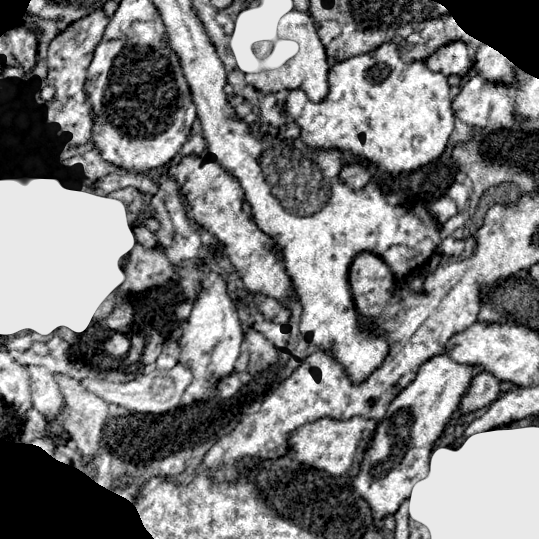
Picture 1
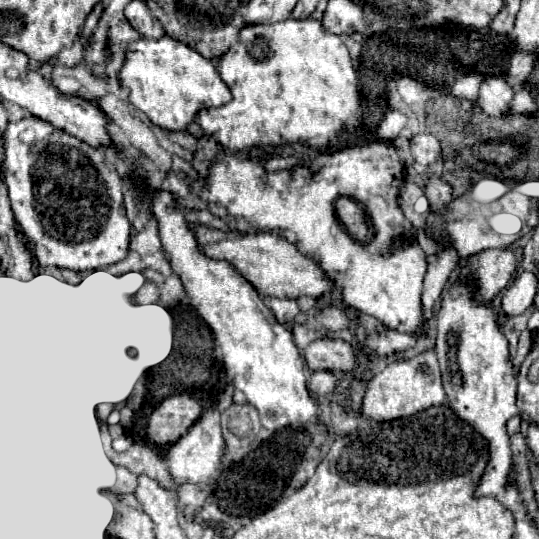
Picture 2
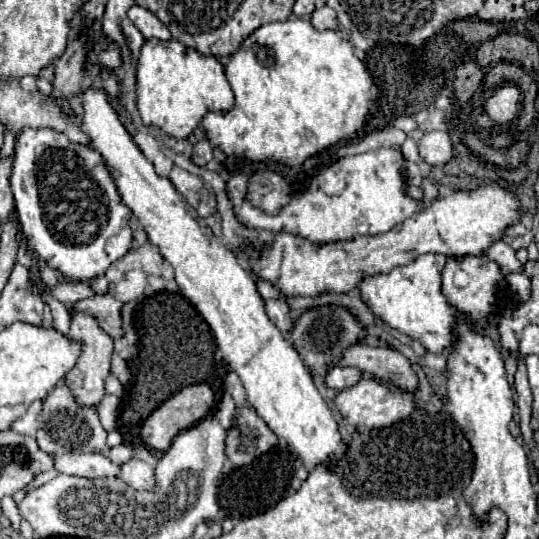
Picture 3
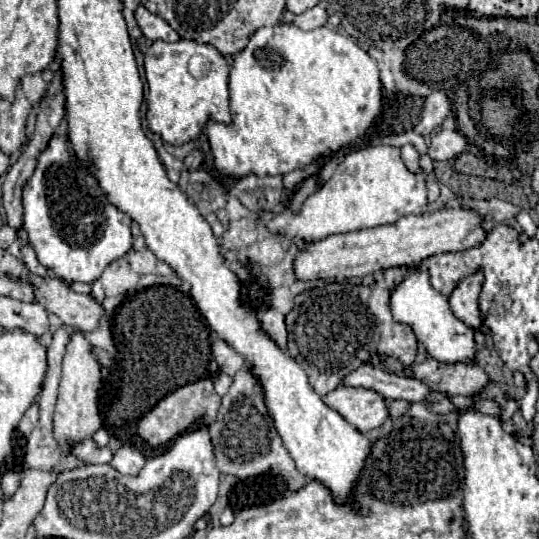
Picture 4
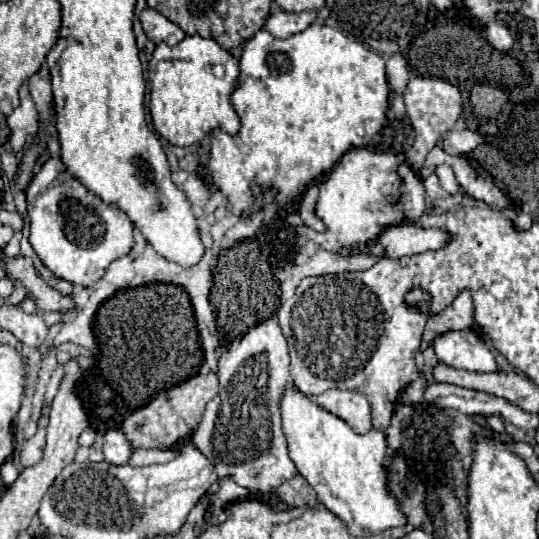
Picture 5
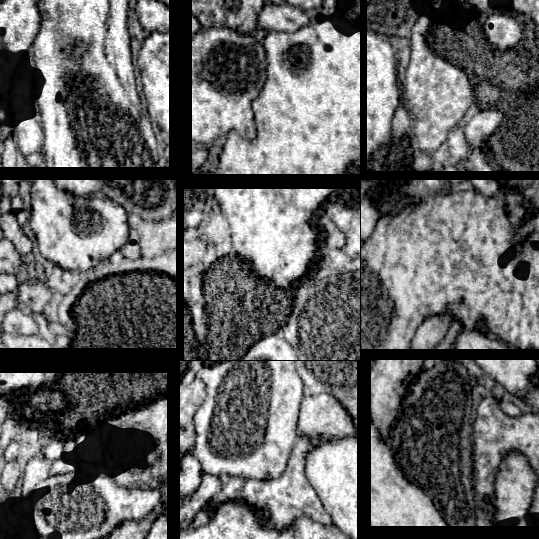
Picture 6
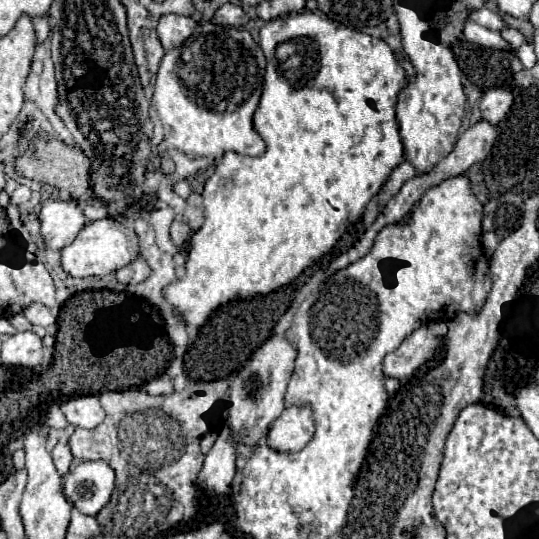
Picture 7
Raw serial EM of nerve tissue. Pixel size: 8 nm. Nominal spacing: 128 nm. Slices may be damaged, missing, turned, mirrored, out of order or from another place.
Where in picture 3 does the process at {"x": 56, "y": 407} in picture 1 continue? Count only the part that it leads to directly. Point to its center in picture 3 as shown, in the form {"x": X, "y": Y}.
{"x": 78, "y": 465}

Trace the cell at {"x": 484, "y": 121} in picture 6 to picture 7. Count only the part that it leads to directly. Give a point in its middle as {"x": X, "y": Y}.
{"x": 496, "y": 103}

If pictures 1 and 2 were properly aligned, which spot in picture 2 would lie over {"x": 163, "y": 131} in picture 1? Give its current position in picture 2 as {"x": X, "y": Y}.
{"x": 105, "y": 210}

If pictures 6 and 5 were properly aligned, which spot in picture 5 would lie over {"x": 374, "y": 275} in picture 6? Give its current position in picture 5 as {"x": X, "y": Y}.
{"x": 373, "y": 286}

